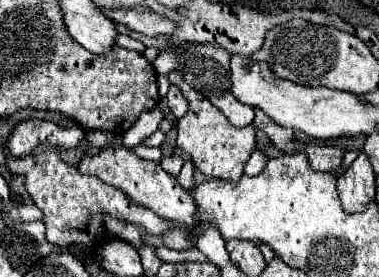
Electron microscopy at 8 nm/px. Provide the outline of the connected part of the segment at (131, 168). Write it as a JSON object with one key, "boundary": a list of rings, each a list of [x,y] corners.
{"boundary":[[[116,147],[116,149],[102,149],[98,155],[86,155],[78,169],[86,175],[94,175],[98,179],[102,179],[104,183],[122,189],[128,197],[132,197],[132,201],[136,201],[138,205],[144,205],[148,209],[152,209],[156,215],[164,217],[164,219],[172,219],[178,223],[176,229],[168,231],[162,239],[156,239],[148,233],[144,233],[144,229],[136,229],[136,227],[108,227],[108,231],[116,237],[124,237],[124,241],[130,241],[130,245],[140,247],[142,243],[150,243],[150,245],[164,245],[170,249],[188,249],[194,245],[194,241],[188,237],[188,229],[194,225],[194,213],[196,213],[196,205],[192,203],[192,195],[180,187],[180,183],[176,179],[172,179],[156,161],[146,161],[136,157],[134,151],[126,149],[126,147]]]}

